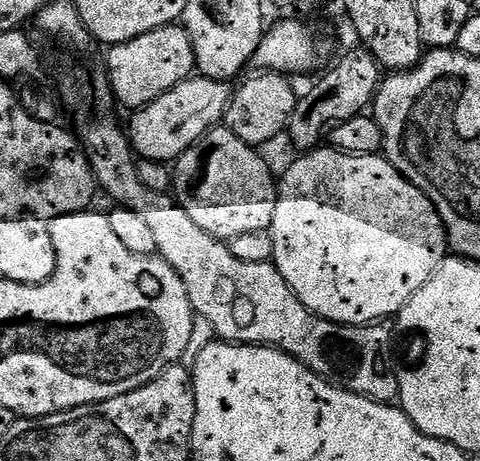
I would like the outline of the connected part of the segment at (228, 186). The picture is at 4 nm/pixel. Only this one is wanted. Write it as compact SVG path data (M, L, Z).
M218 126L211 129L198 144L192 144L175 162L173 187L176 203L196 222L207 234L216 240L231 241L243 234L268 232L275 218L277 205L278 181L273 181L273 172L269 164L260 156L258 149L252 144L243 142L230 128Z

